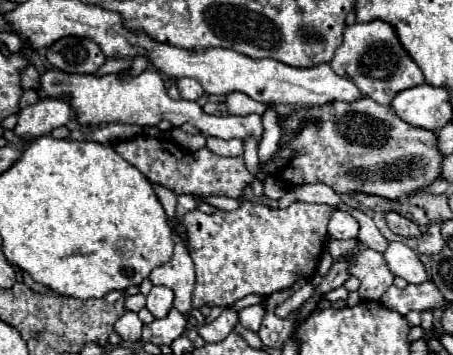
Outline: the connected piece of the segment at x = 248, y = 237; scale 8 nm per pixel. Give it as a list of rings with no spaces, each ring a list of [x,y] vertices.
[[[241,202],[233,212],[187,212],[181,222],[187,230],[187,248],[197,274],[193,306],[231,306],[247,294],[269,296],[291,288],[299,276],[311,278],[317,272],[323,250],[323,232],[327,236],[331,212],[333,208],[327,204],[305,202],[295,202],[285,210]]]

